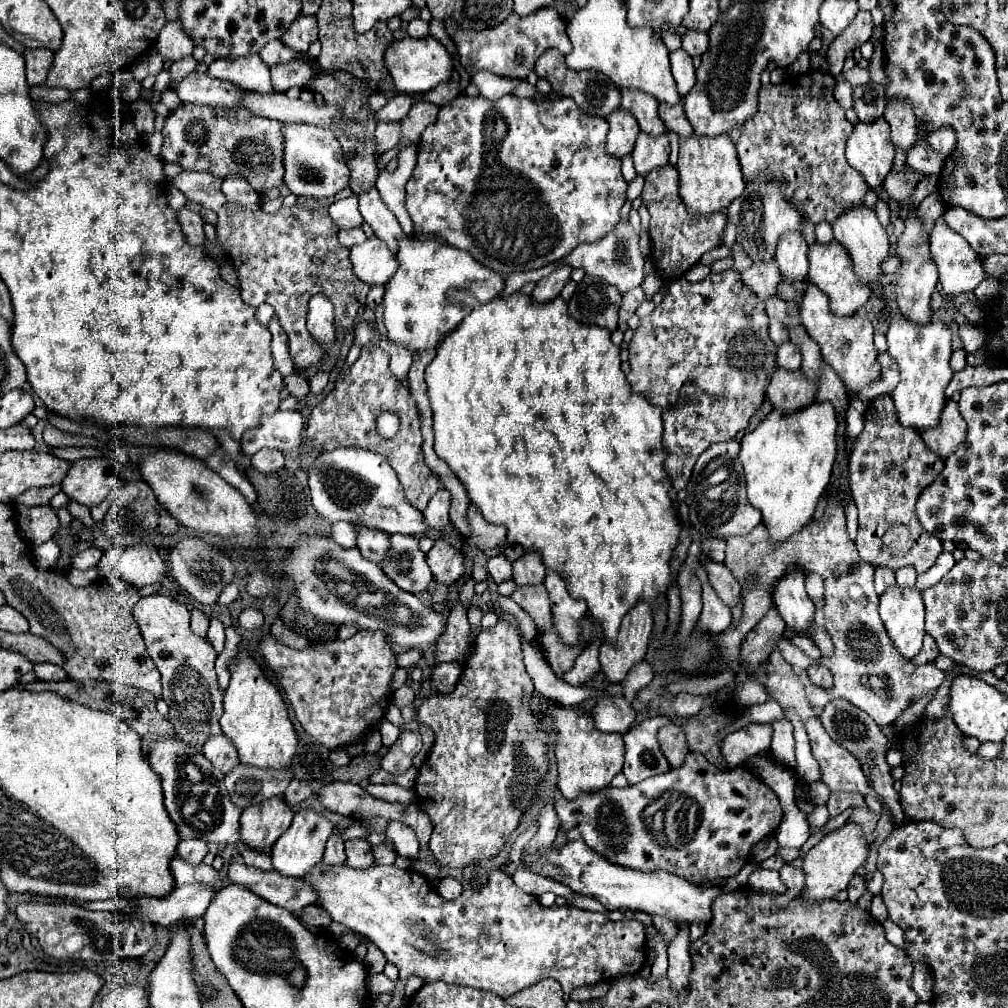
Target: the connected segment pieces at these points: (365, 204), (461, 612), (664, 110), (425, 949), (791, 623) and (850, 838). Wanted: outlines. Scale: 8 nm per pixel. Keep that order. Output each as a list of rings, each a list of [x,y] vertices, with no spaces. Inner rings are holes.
[[[370,189],[368,193],[358,195],[360,199],[360,213],[364,217],[364,221],[372,227],[374,235],[378,239],[382,239],[390,251],[398,251],[398,239],[406,237],[406,233],[400,229],[398,219],[392,215],[392,211],[384,205],[384,201],[380,199],[380,193],[374,189]]]
[[[456,587],[450,589],[450,615],[446,619],[446,629],[444,629],[444,641],[436,645],[436,657],[434,665],[444,663],[444,661],[456,661],[460,659],[460,653],[466,653],[468,645],[468,635],[470,635],[470,625],[466,619],[466,609],[462,607]]]
[[[682,101],[674,107],[670,105],[660,105],[658,109],[658,115],[660,119],[664,121],[666,129],[668,131],[674,131],[676,135],[680,137],[690,137],[694,131],[692,131],[692,125],[688,125],[688,119],[684,117],[684,107],[682,107]]]
[[[318,863],[312,873],[306,875],[306,879],[308,883],[316,885],[320,905],[332,915],[332,919],[360,935],[366,935],[386,955],[386,959],[398,967],[402,981],[406,981],[410,975],[418,975],[424,981],[446,981],[508,997],[540,981],[542,977],[554,977],[562,985],[564,993],[570,993],[576,987],[594,985],[602,979],[626,975],[628,971],[638,973],[646,961],[646,933],[640,921],[612,923],[602,913],[592,913],[570,905],[540,907],[534,895],[520,891],[500,869],[490,875],[486,887],[478,891],[464,891],[454,901],[442,899],[436,889],[430,889],[420,873],[400,869],[396,865],[352,869],[348,865],[328,867]]]
[[[802,571],[780,577],[772,595],[774,595],[774,605],[778,613],[786,621],[786,627],[794,629],[800,635],[812,627],[816,607],[804,589]]]
[[[846,823],[844,827],[828,833],[816,847],[812,847],[802,857],[802,871],[806,875],[804,889],[800,891],[800,897],[806,901],[824,901],[832,899],[836,893],[844,891],[850,883],[850,879],[856,875],[856,869],[864,865],[868,857],[868,841],[864,839],[864,833],[860,825]]]

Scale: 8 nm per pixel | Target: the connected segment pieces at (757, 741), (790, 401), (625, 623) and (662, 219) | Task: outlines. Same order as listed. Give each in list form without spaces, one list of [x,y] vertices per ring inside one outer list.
[[[746,725],[738,731],[728,733],[722,739],[720,751],[728,767],[736,767],[746,763],[752,755],[760,755],[770,749],[772,727],[770,725]]]
[[[776,369],[766,389],[766,399],[772,403],[774,409],[780,409],[784,413],[794,413],[802,407],[812,405],[814,395],[816,385],[810,383],[802,371]]]
[[[636,603],[622,619],[618,643],[604,643],[600,647],[600,669],[610,683],[622,683],[630,669],[644,659],[652,623],[654,617],[650,605]]]
[[[664,165],[654,173],[646,175],[646,183],[642,189],[642,201],[650,211],[650,239],[652,239],[652,263],[662,281],[674,281],[682,277],[692,265],[700,261],[700,257],[720,245],[720,235],[726,225],[724,213],[714,213],[710,217],[692,219],[686,205],[678,195],[678,171],[672,165]]]

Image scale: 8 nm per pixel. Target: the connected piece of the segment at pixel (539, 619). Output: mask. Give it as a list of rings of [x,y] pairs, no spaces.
[[[528,585],[528,587],[516,587],[510,595],[538,625],[538,633],[550,633],[552,631],[552,615],[550,615],[550,601],[544,585]]]

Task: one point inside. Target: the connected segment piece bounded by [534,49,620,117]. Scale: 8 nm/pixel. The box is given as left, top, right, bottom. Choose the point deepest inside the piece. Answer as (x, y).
(594, 94)

